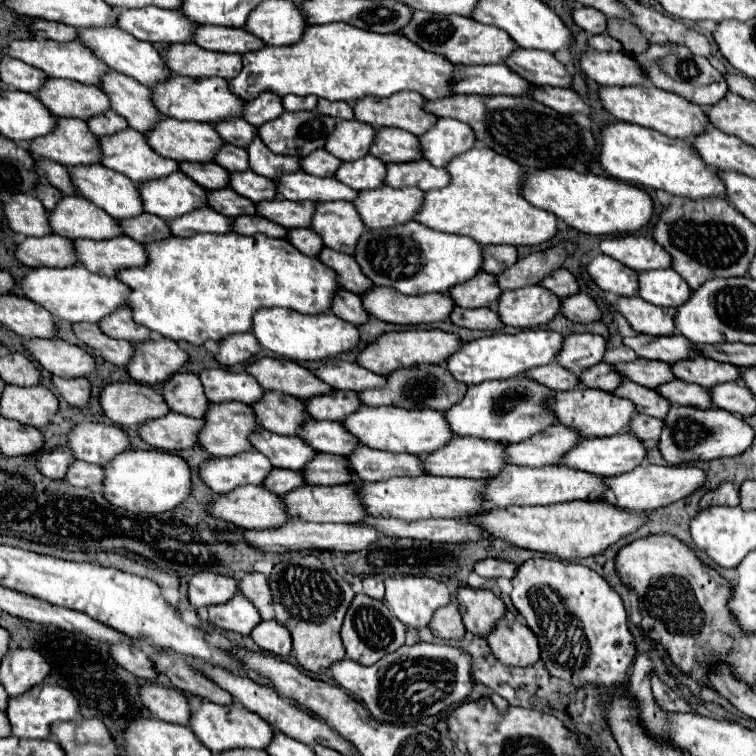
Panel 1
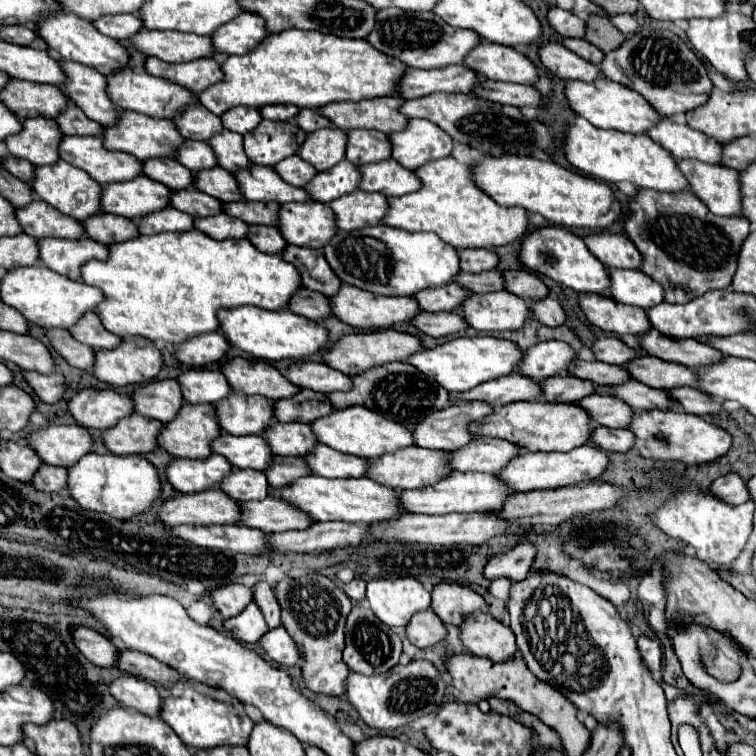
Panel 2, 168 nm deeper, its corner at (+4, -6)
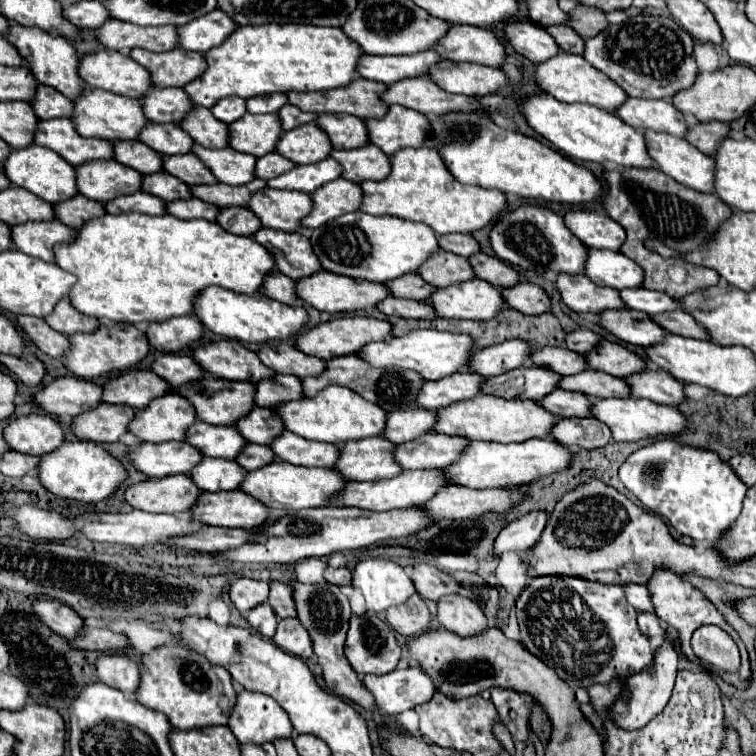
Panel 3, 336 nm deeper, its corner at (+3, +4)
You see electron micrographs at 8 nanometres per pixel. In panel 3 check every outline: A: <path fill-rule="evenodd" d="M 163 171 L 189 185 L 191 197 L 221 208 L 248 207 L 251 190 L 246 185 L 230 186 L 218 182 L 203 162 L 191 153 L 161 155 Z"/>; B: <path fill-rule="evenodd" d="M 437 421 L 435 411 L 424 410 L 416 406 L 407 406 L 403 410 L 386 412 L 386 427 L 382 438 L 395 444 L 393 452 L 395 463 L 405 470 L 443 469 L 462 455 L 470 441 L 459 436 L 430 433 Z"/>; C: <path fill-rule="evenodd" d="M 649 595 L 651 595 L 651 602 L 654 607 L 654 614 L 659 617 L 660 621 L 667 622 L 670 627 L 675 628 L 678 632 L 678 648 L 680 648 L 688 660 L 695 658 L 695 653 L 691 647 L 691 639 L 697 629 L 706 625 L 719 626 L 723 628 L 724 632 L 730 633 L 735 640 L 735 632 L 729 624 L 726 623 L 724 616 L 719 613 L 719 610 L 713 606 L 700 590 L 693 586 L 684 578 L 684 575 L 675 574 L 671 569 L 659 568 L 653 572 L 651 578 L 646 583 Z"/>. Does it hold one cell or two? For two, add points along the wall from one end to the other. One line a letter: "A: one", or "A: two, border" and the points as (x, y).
A: two, border (217, 182), (194, 183), (189, 186)
B: two, border (429, 433), (423, 433), (415, 439), (403, 441), (395, 445)
C: one

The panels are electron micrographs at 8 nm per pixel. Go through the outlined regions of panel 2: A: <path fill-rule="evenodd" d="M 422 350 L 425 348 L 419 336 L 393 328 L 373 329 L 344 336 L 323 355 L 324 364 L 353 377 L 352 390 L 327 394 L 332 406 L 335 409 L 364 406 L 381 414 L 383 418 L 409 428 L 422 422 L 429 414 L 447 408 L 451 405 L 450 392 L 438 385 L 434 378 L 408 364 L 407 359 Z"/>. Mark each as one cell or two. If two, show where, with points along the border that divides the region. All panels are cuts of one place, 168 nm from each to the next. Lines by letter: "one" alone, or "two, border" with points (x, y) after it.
A: two, border (406, 361), (390, 361), (374, 366), (353, 377)

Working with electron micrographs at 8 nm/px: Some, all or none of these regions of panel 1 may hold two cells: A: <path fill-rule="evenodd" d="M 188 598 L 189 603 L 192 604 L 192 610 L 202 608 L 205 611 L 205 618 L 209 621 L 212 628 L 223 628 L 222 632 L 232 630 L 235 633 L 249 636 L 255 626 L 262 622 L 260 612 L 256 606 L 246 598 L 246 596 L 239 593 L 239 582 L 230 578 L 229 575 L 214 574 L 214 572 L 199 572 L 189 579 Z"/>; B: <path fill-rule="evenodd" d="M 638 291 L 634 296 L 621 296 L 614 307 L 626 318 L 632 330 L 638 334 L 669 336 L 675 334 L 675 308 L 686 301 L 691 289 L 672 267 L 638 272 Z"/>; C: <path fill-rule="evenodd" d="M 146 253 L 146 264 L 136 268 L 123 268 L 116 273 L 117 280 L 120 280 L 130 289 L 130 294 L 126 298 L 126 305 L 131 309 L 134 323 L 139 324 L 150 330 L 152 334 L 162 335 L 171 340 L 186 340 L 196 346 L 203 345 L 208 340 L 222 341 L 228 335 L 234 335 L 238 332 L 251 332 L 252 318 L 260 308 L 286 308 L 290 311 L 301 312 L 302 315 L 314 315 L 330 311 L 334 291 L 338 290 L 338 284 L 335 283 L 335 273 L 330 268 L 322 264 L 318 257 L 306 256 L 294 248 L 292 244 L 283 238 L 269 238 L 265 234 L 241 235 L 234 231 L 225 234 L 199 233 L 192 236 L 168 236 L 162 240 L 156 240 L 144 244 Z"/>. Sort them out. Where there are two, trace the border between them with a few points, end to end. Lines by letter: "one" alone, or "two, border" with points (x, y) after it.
A: two, border (238, 593), (226, 603), (213, 604), (205, 611)
B: two, border (636, 295), (639, 295), (647, 302), (674, 309)
C: one

